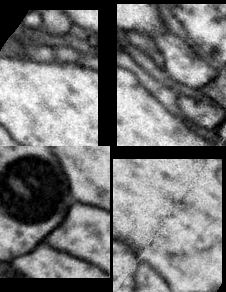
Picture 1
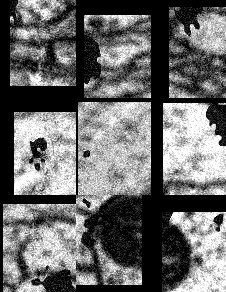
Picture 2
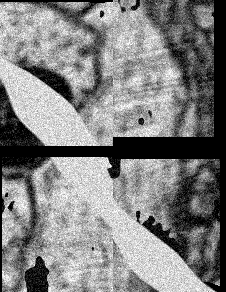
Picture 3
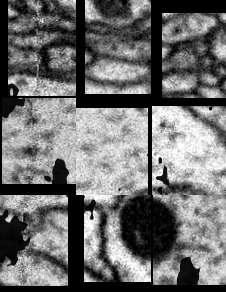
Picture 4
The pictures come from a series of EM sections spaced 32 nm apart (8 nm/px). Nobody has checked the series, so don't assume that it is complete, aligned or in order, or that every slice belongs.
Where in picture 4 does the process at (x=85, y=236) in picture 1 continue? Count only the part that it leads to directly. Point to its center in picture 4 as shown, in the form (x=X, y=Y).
(x=60, y=236)

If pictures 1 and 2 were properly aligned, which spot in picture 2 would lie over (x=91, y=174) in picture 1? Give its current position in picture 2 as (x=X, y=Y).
(x=105, y=194)

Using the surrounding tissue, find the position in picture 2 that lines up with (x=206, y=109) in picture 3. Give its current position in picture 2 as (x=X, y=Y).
(x=139, y=72)

